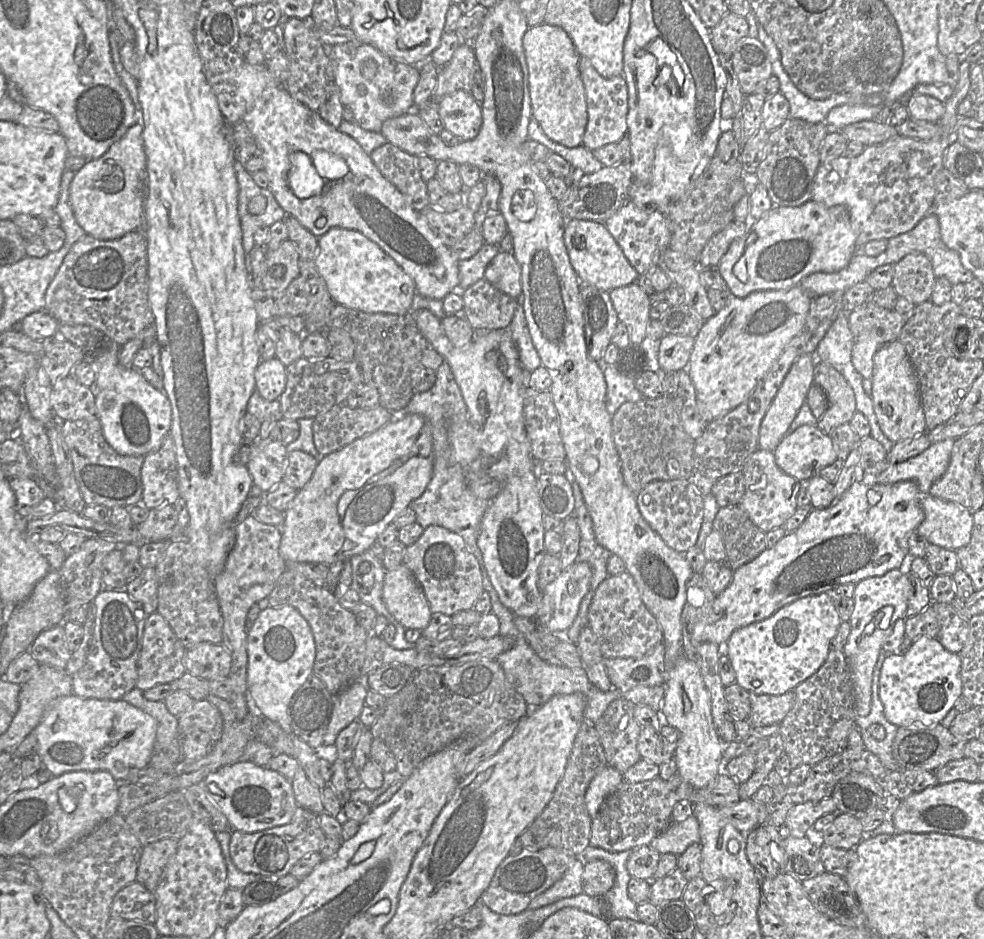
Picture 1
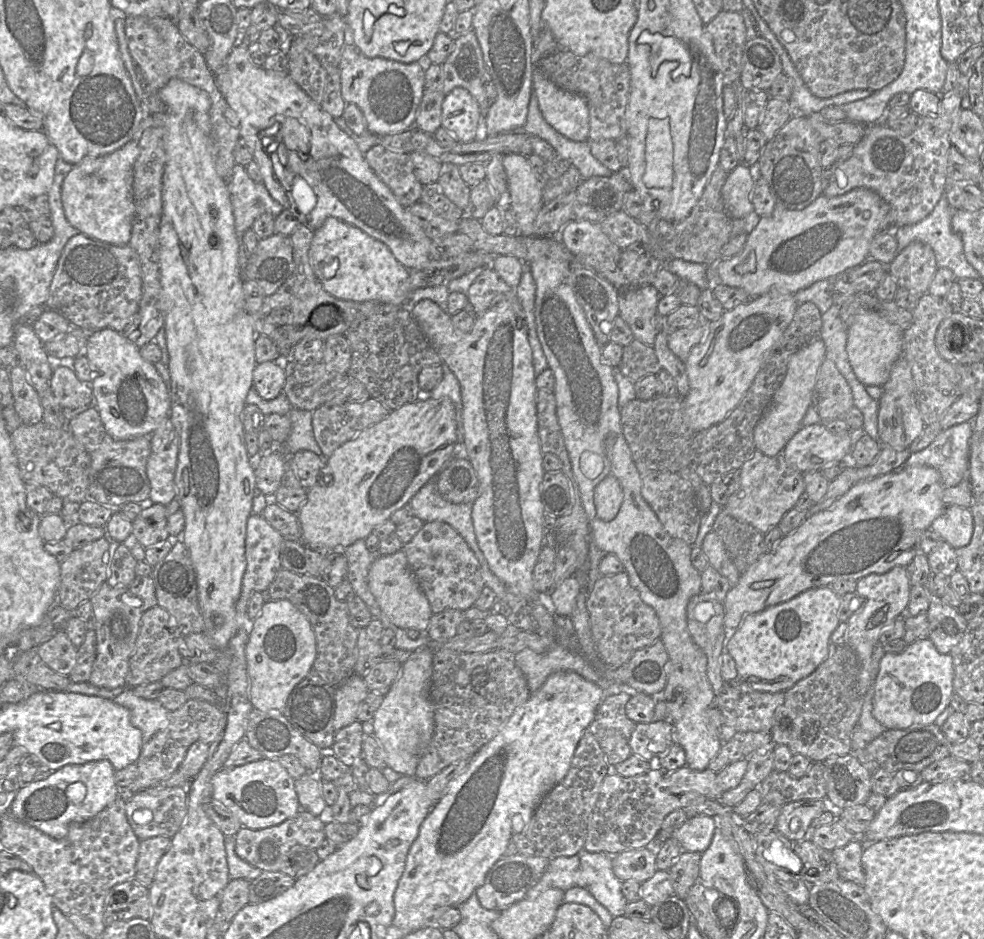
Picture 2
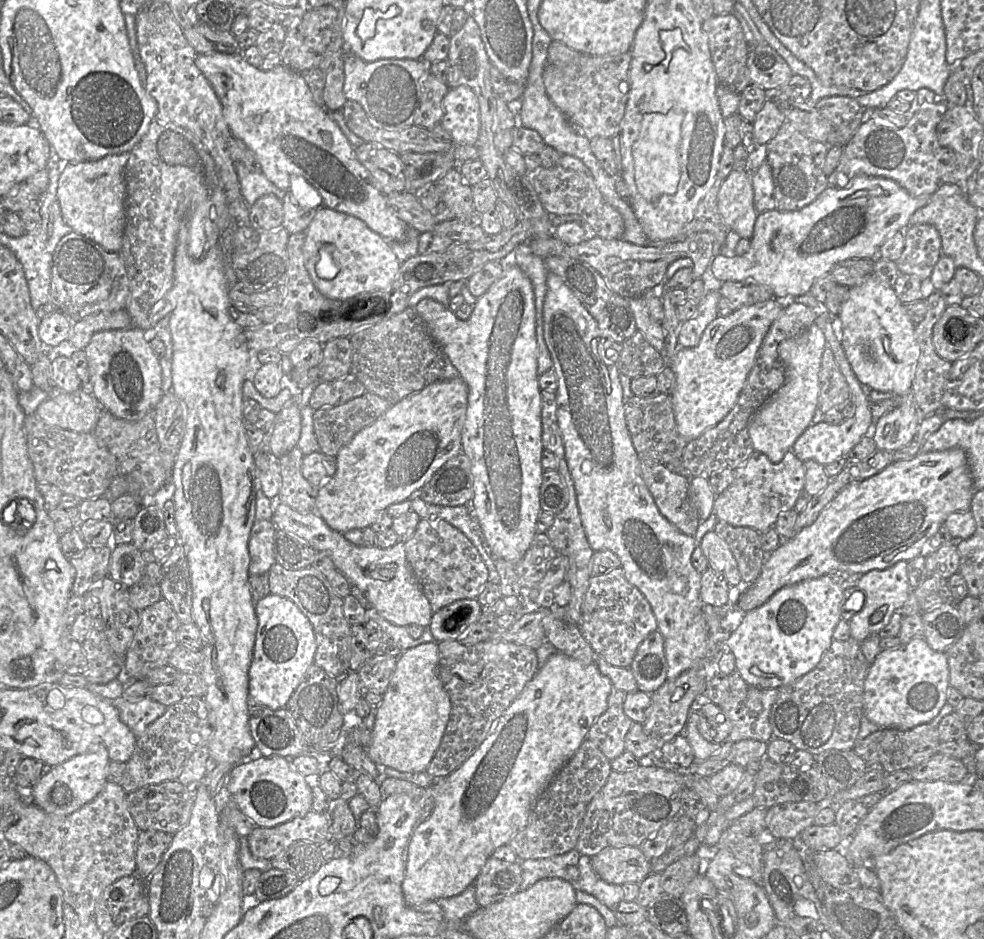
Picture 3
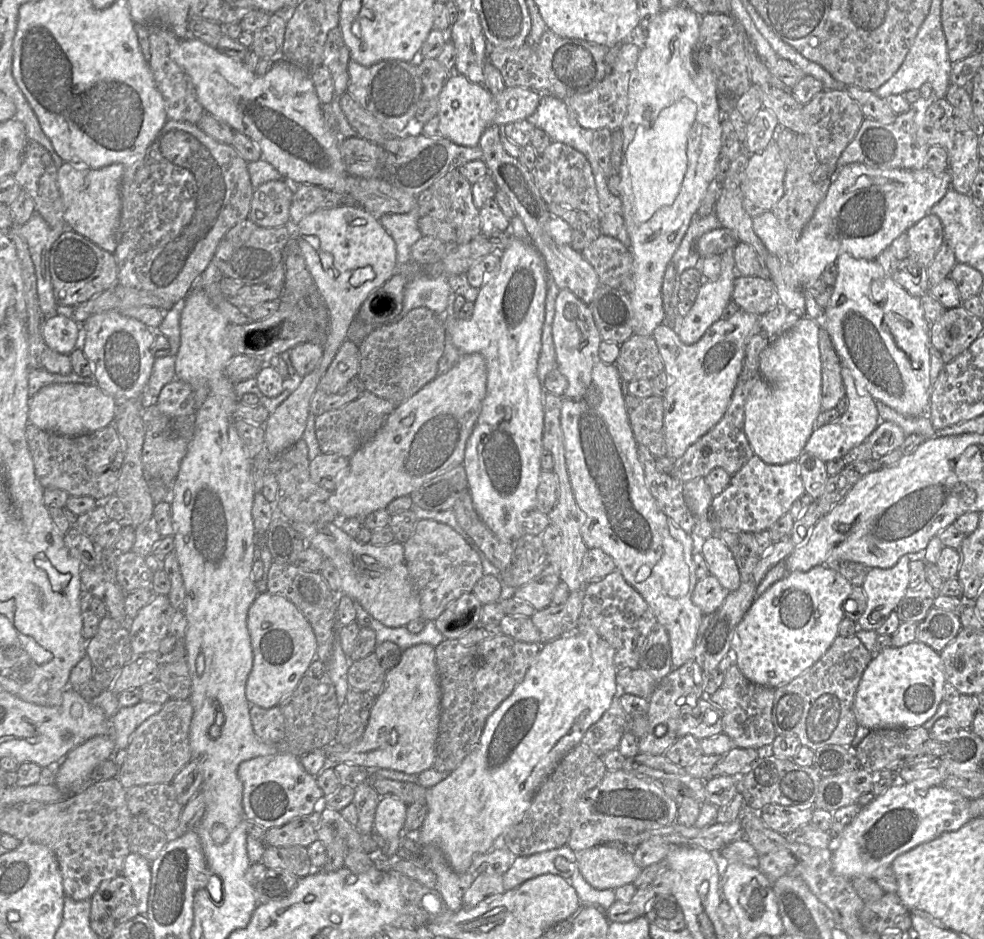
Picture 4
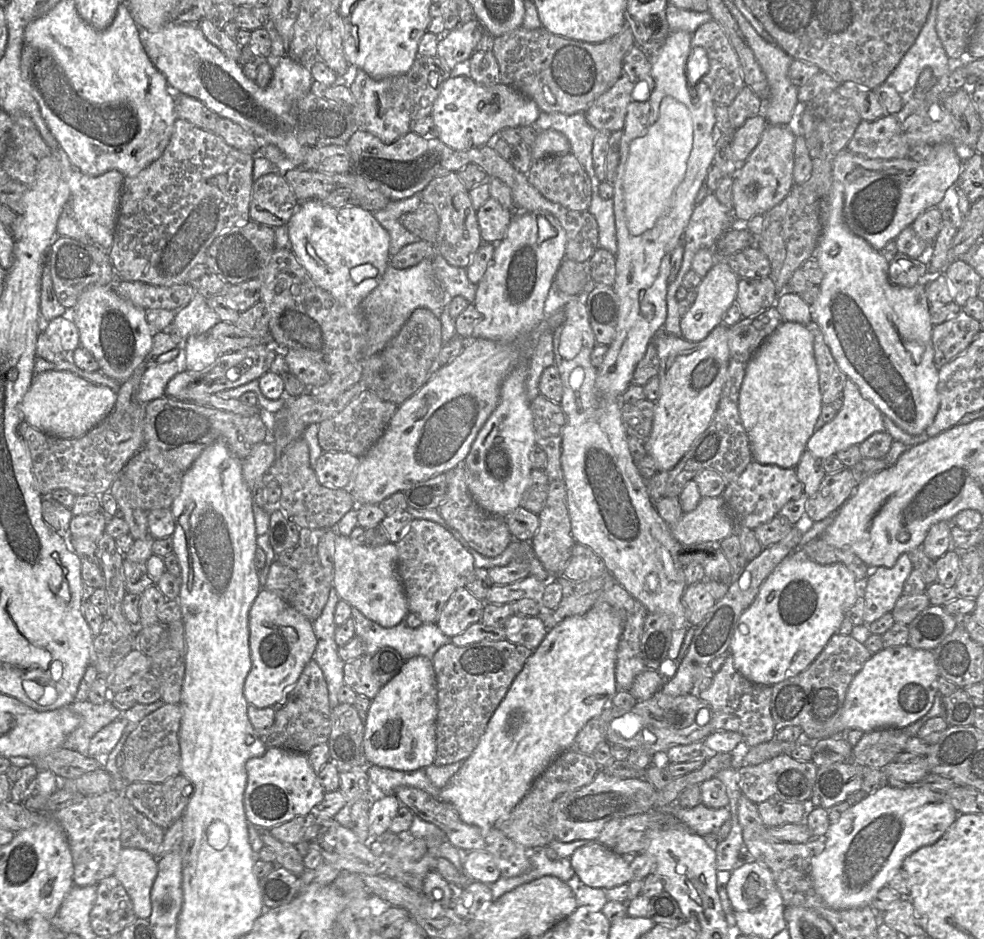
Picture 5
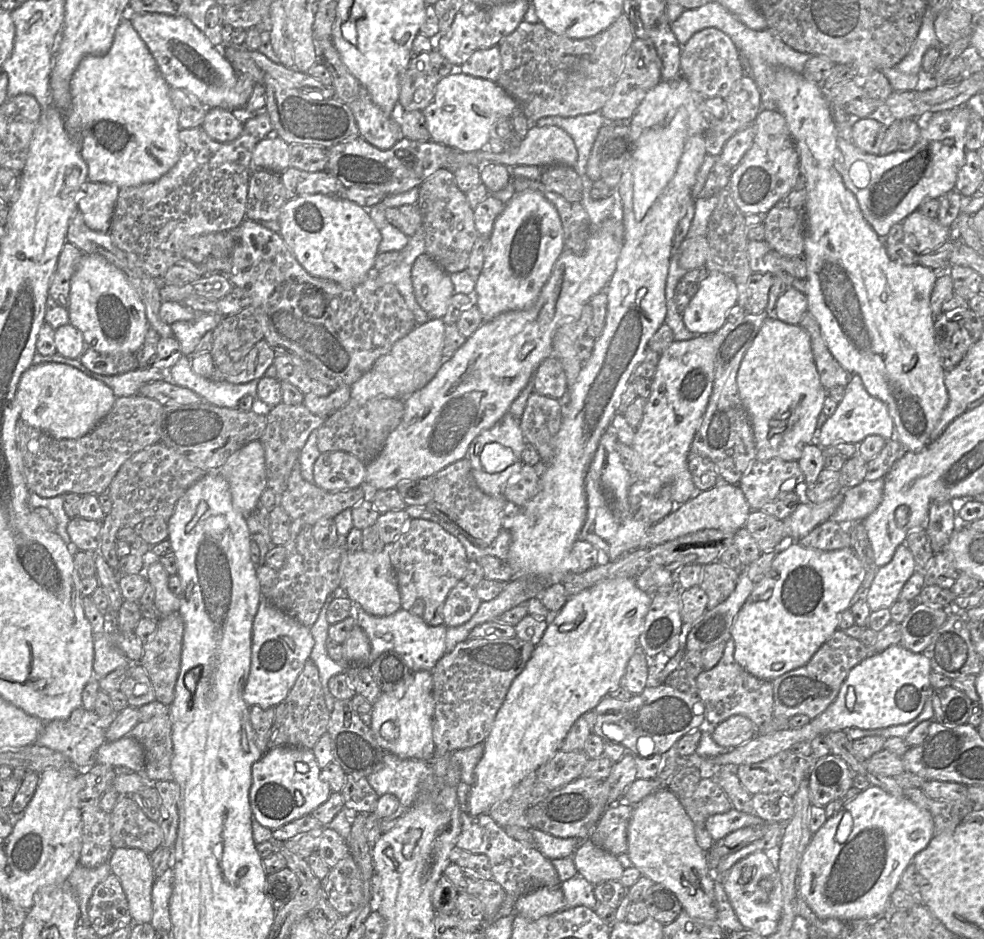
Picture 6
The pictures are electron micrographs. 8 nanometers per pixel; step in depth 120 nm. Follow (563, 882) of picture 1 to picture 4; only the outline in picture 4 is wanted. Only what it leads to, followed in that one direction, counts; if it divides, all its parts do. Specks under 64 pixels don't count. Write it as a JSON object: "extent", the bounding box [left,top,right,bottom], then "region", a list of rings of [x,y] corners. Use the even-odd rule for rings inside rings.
{"extent":[503,844,577,891],"region":[[[566,844],[560,848],[543,851],[530,856],[518,856],[515,858],[509,870],[503,875],[503,884],[505,891],[514,889],[524,882],[543,874],[554,874],[570,881],[577,866],[576,853]],[[559,856],[565,857],[570,862],[568,871],[560,871],[555,866],[555,859]]]}

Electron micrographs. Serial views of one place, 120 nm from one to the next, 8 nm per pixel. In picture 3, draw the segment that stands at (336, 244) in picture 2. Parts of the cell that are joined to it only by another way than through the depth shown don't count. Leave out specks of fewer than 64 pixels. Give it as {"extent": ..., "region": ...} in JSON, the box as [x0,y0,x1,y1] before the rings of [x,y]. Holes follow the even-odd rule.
{"extent":[305,207,401,300],"region":[[[320,207],[305,231],[305,266],[324,296],[348,300],[364,292],[388,289],[401,266],[390,242],[371,230],[361,219]]]}

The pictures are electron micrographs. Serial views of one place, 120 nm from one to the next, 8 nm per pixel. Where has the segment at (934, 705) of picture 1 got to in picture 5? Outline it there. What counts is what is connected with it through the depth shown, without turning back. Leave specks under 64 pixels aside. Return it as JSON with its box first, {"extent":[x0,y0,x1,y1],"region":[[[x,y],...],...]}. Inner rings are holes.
{"extent":[828,644,939,737],"region":[[[908,644],[883,648],[871,655],[851,681],[841,714],[828,723],[829,737],[841,736],[852,729],[865,732],[881,728],[905,728],[932,707],[938,693],[939,677],[933,652],[916,649]]]}

